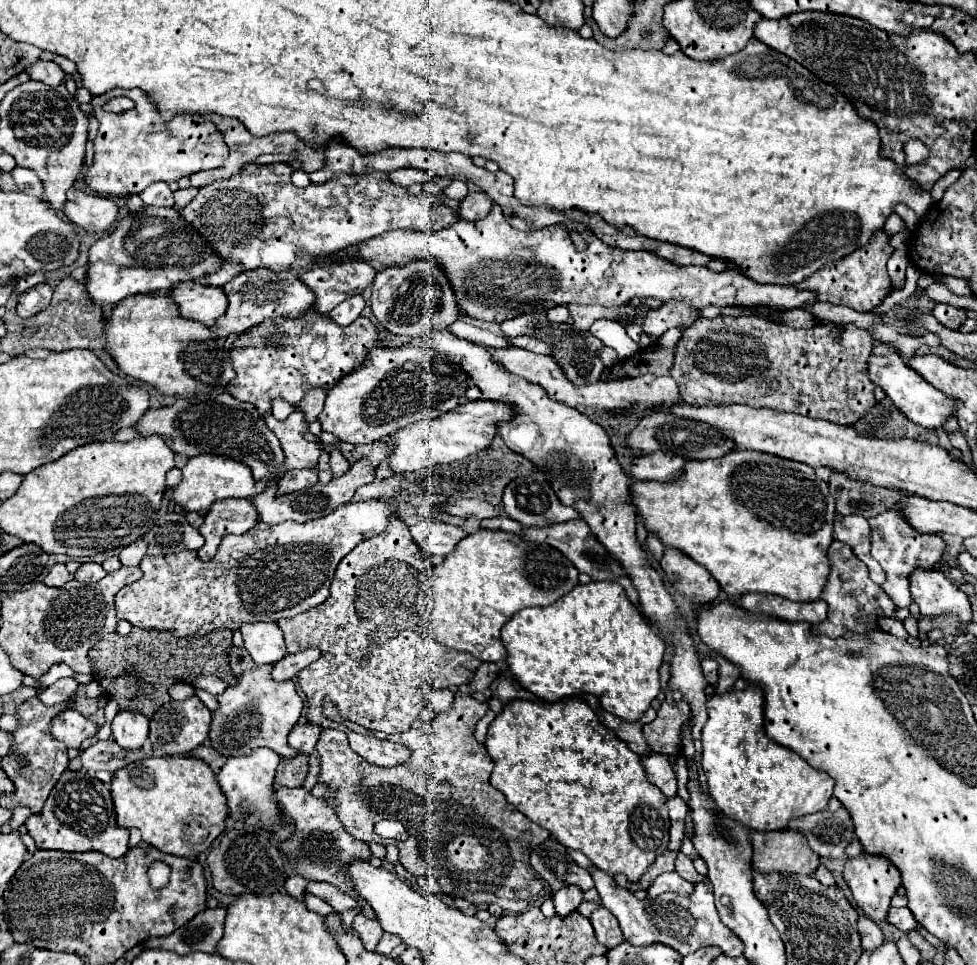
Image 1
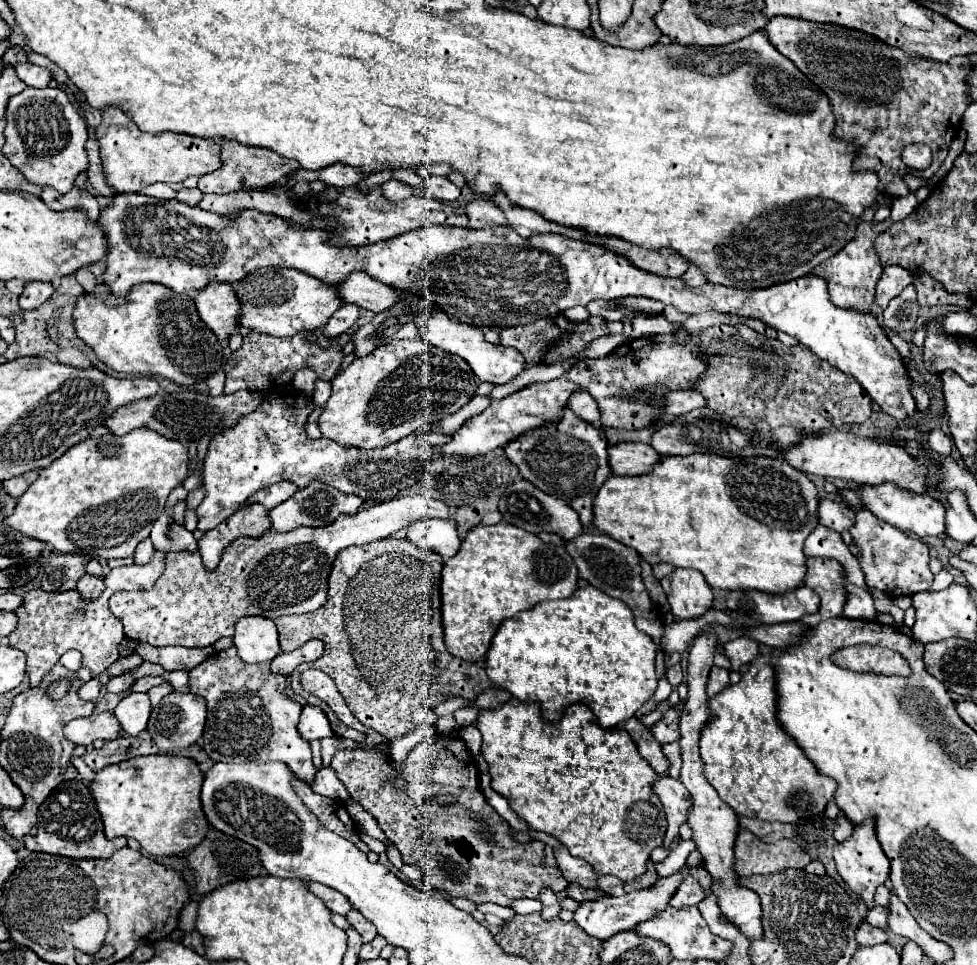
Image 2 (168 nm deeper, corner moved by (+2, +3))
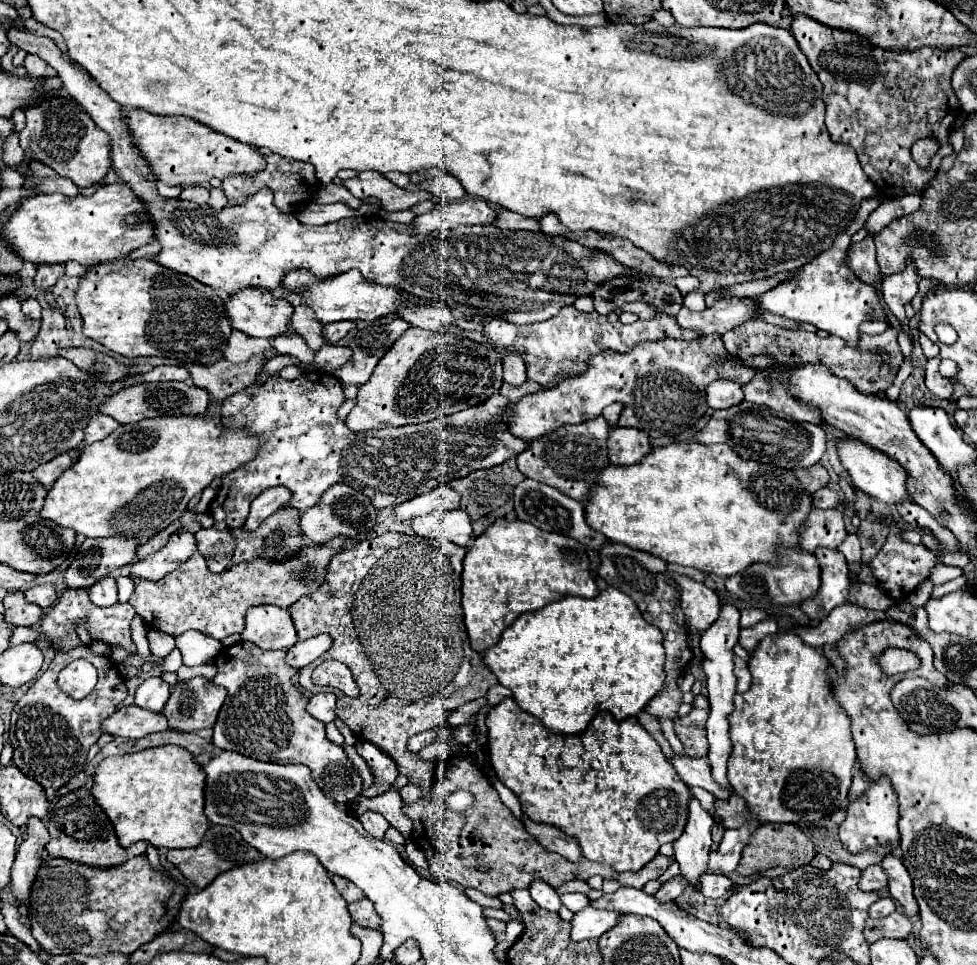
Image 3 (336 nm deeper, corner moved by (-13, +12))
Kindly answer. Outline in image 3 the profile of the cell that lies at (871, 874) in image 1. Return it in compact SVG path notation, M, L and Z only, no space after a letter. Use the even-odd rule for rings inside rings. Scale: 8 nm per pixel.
M883 776L883 780L871 782L871 786L859 798L849 800L845 812L847 816L839 826L839 838L843 842L843 848L849 850L851 854L857 854L865 848L873 848L885 842L899 842L899 830L897 830L899 802L891 786L891 780L887 776Z

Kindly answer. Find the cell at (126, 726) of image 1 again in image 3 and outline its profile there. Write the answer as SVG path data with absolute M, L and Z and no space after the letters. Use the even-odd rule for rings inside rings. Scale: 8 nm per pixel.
M159 676L147 678L135 692L135 706L147 708L151 712L161 712L169 694L171 694L171 686L163 678Z

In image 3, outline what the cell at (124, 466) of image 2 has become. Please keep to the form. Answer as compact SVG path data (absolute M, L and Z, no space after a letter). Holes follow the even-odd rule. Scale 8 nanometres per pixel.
M213 414L197 416L159 416L135 424L119 426L107 438L85 446L77 464L69 468L49 490L41 516L63 528L71 528L87 538L127 536L147 542L157 532L165 530L185 510L189 500L203 492L211 480L221 478L243 464L251 462L261 450L261 440L249 430L229 430Z

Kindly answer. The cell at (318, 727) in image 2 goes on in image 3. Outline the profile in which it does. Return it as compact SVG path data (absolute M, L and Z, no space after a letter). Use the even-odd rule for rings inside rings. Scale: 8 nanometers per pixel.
M313 694L307 702L307 712L321 722L335 720L335 694Z

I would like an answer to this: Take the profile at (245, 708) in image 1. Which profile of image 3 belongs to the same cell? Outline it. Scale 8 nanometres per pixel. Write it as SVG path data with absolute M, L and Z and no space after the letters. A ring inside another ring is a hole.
M247 642L223 648L217 654L215 666L219 674L213 684L227 688L227 698L213 726L213 744L263 762L305 764L325 796L337 804L351 804L361 796L363 780L355 774L343 748L325 736L325 724L305 710L307 698L291 684L297 668L289 666L285 656L287 650L267 652Z

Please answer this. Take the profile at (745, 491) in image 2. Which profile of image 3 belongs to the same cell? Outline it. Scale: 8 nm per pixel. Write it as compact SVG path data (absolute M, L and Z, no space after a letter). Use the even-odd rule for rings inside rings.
M669 442L669 444L663 444L663 446L655 446L653 452L649 456L645 456L641 462L637 462L635 466L609 466L609 468L603 468L597 482L599 484L595 484L595 488L589 490L589 500L585 504L587 524L593 530L605 534L611 542L625 544L625 546L631 546L635 550L659 556L665 562L681 564L681 566L693 566L693 568L697 568L701 572L717 574L717 576L723 576L723 578L729 578L735 572L741 572L743 568L747 568L753 562L773 560L775 558L775 546L797 548L797 540L799 540L797 530L799 530L799 526L803 524L803 520L807 518L807 514L811 510L811 496L807 492L803 492L801 482L797 480L797 476L791 470L779 470L779 468L771 468L771 464L759 464L759 462L743 460L727 444L703 446L699 442Z

